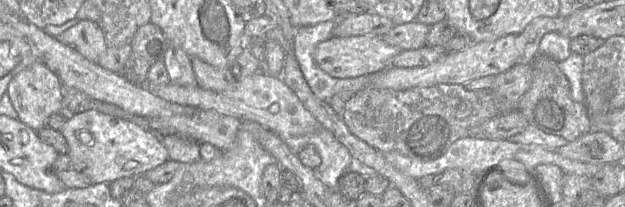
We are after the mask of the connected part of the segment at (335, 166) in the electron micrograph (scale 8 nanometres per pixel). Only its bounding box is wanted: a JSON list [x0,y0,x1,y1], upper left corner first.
[281,128,352,190]

